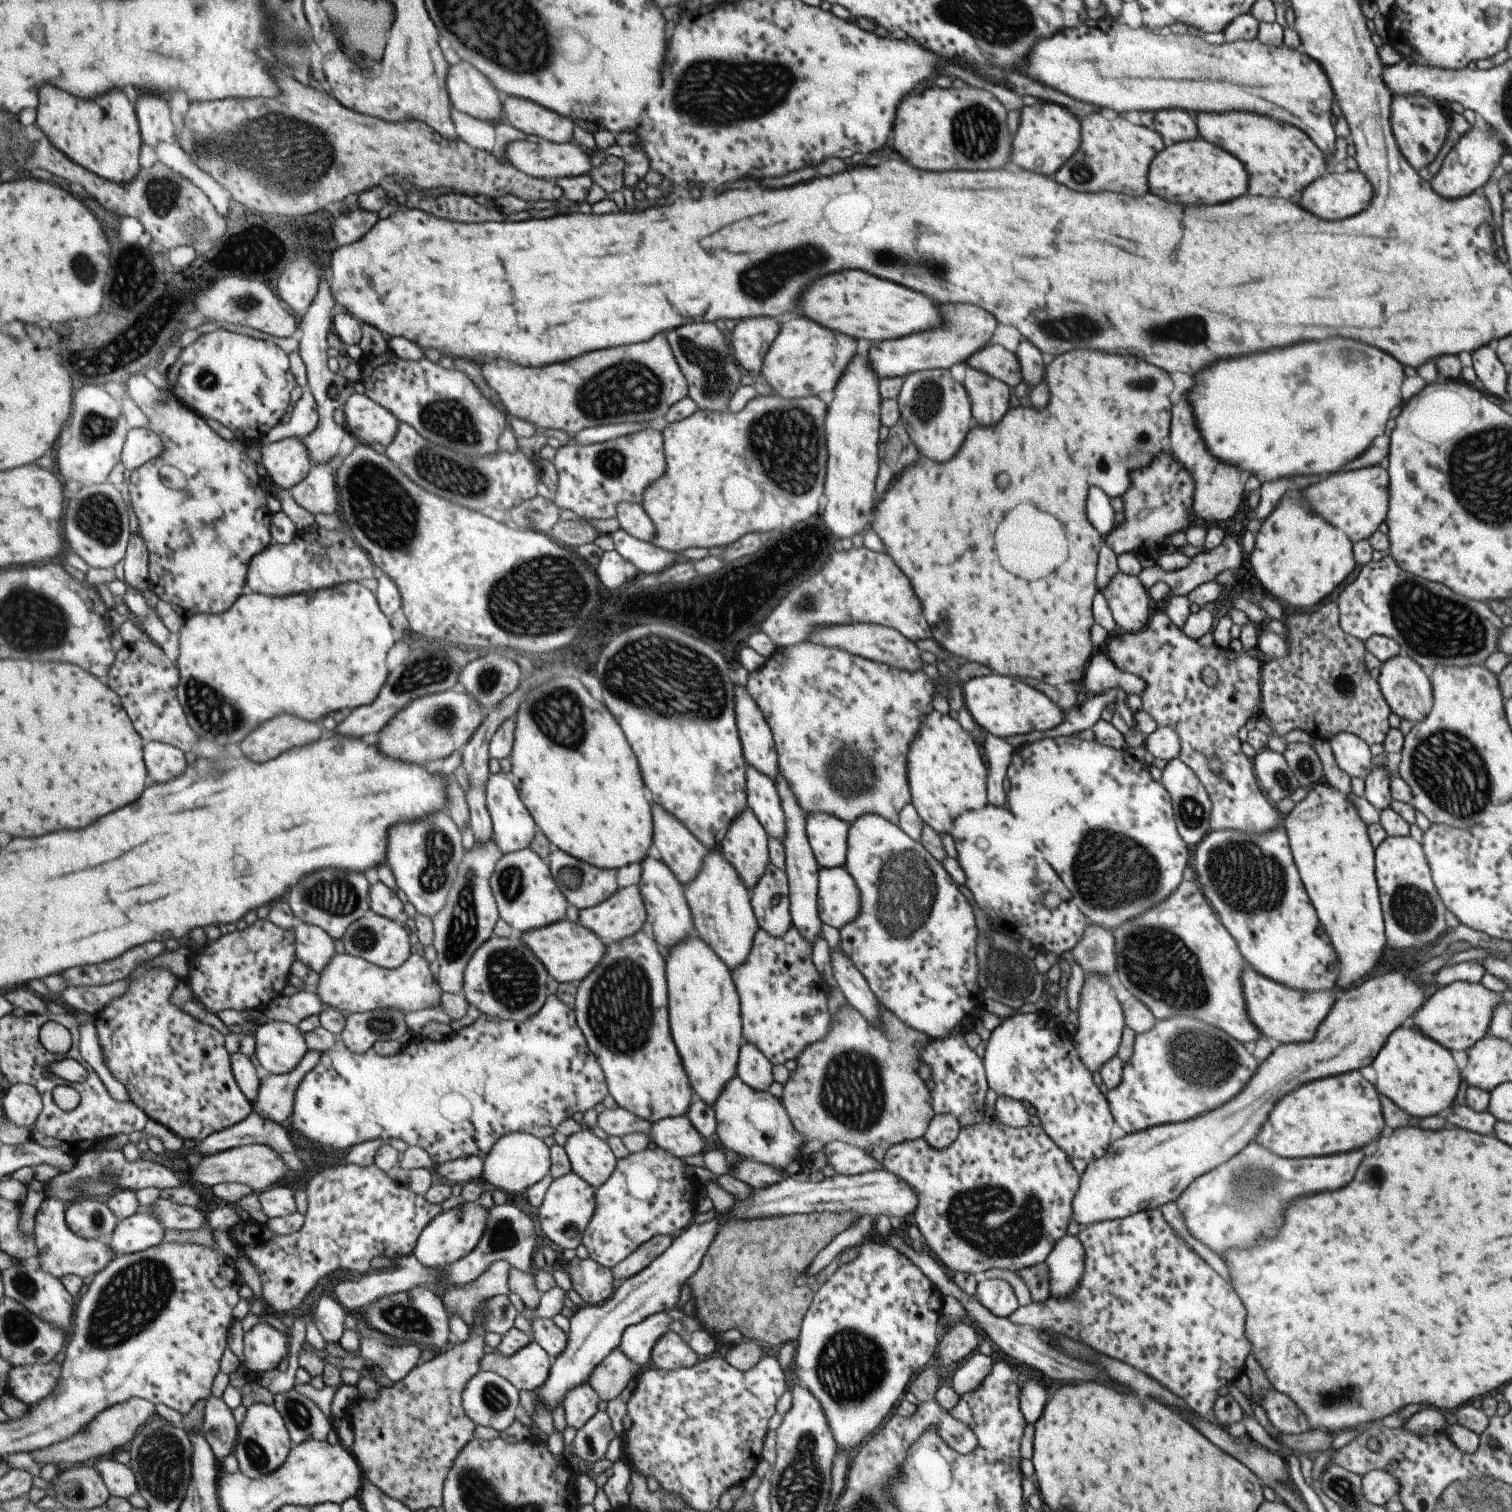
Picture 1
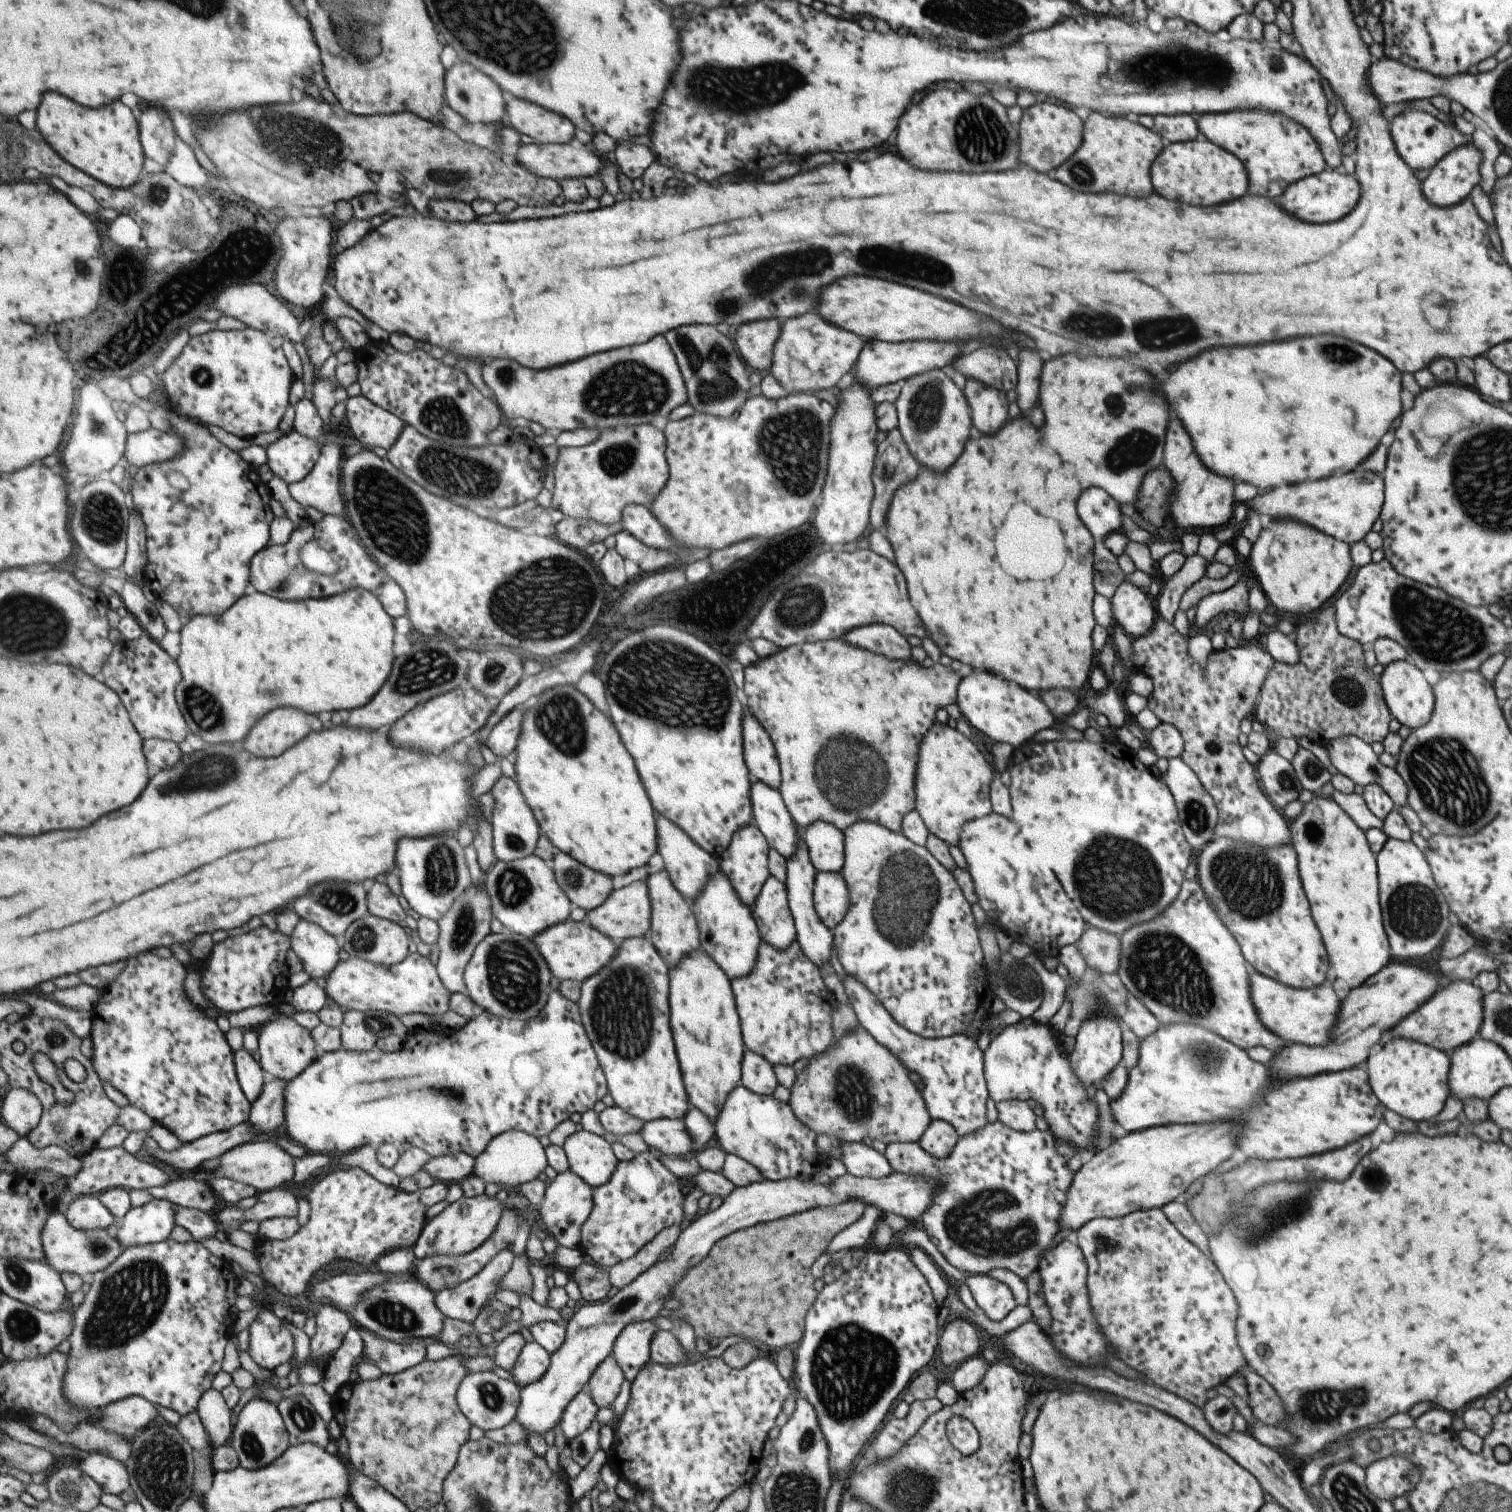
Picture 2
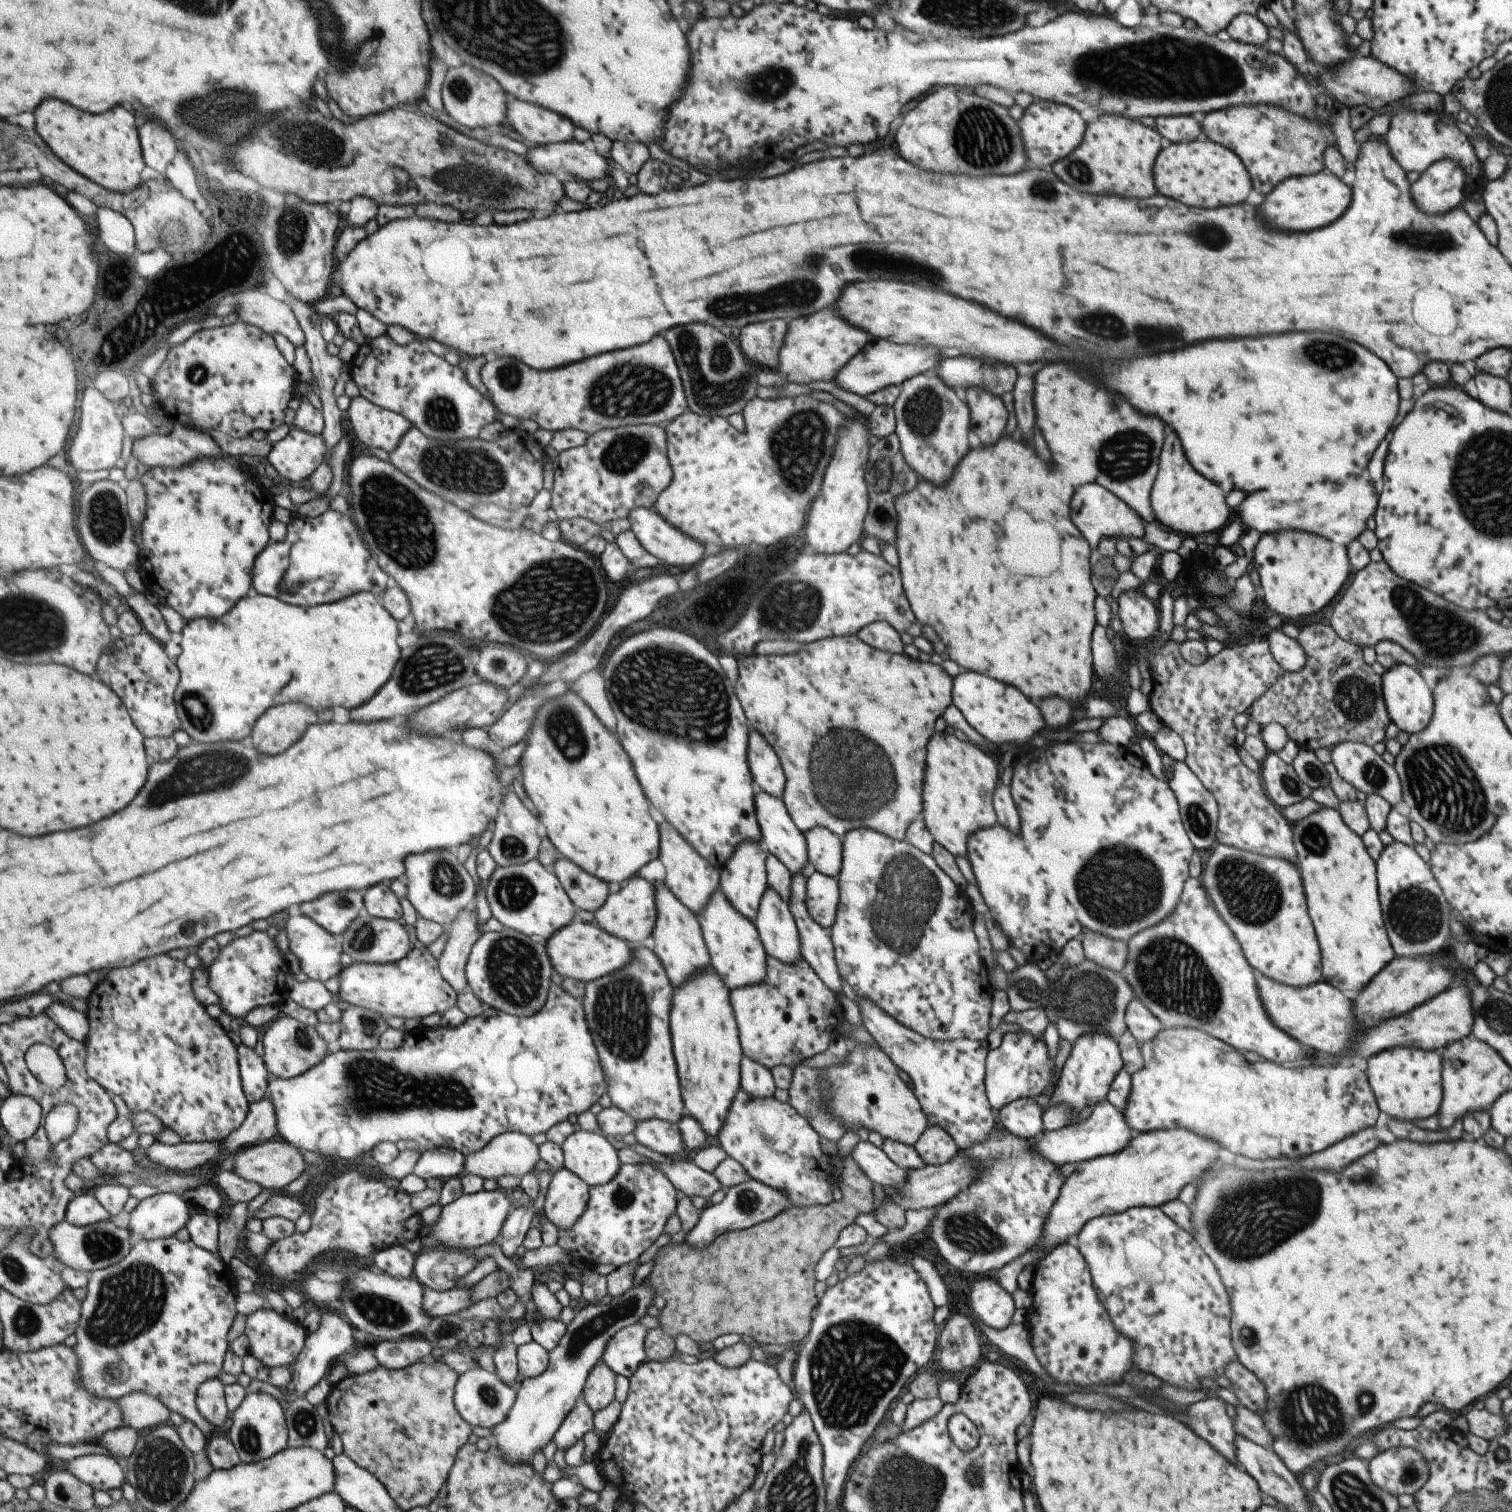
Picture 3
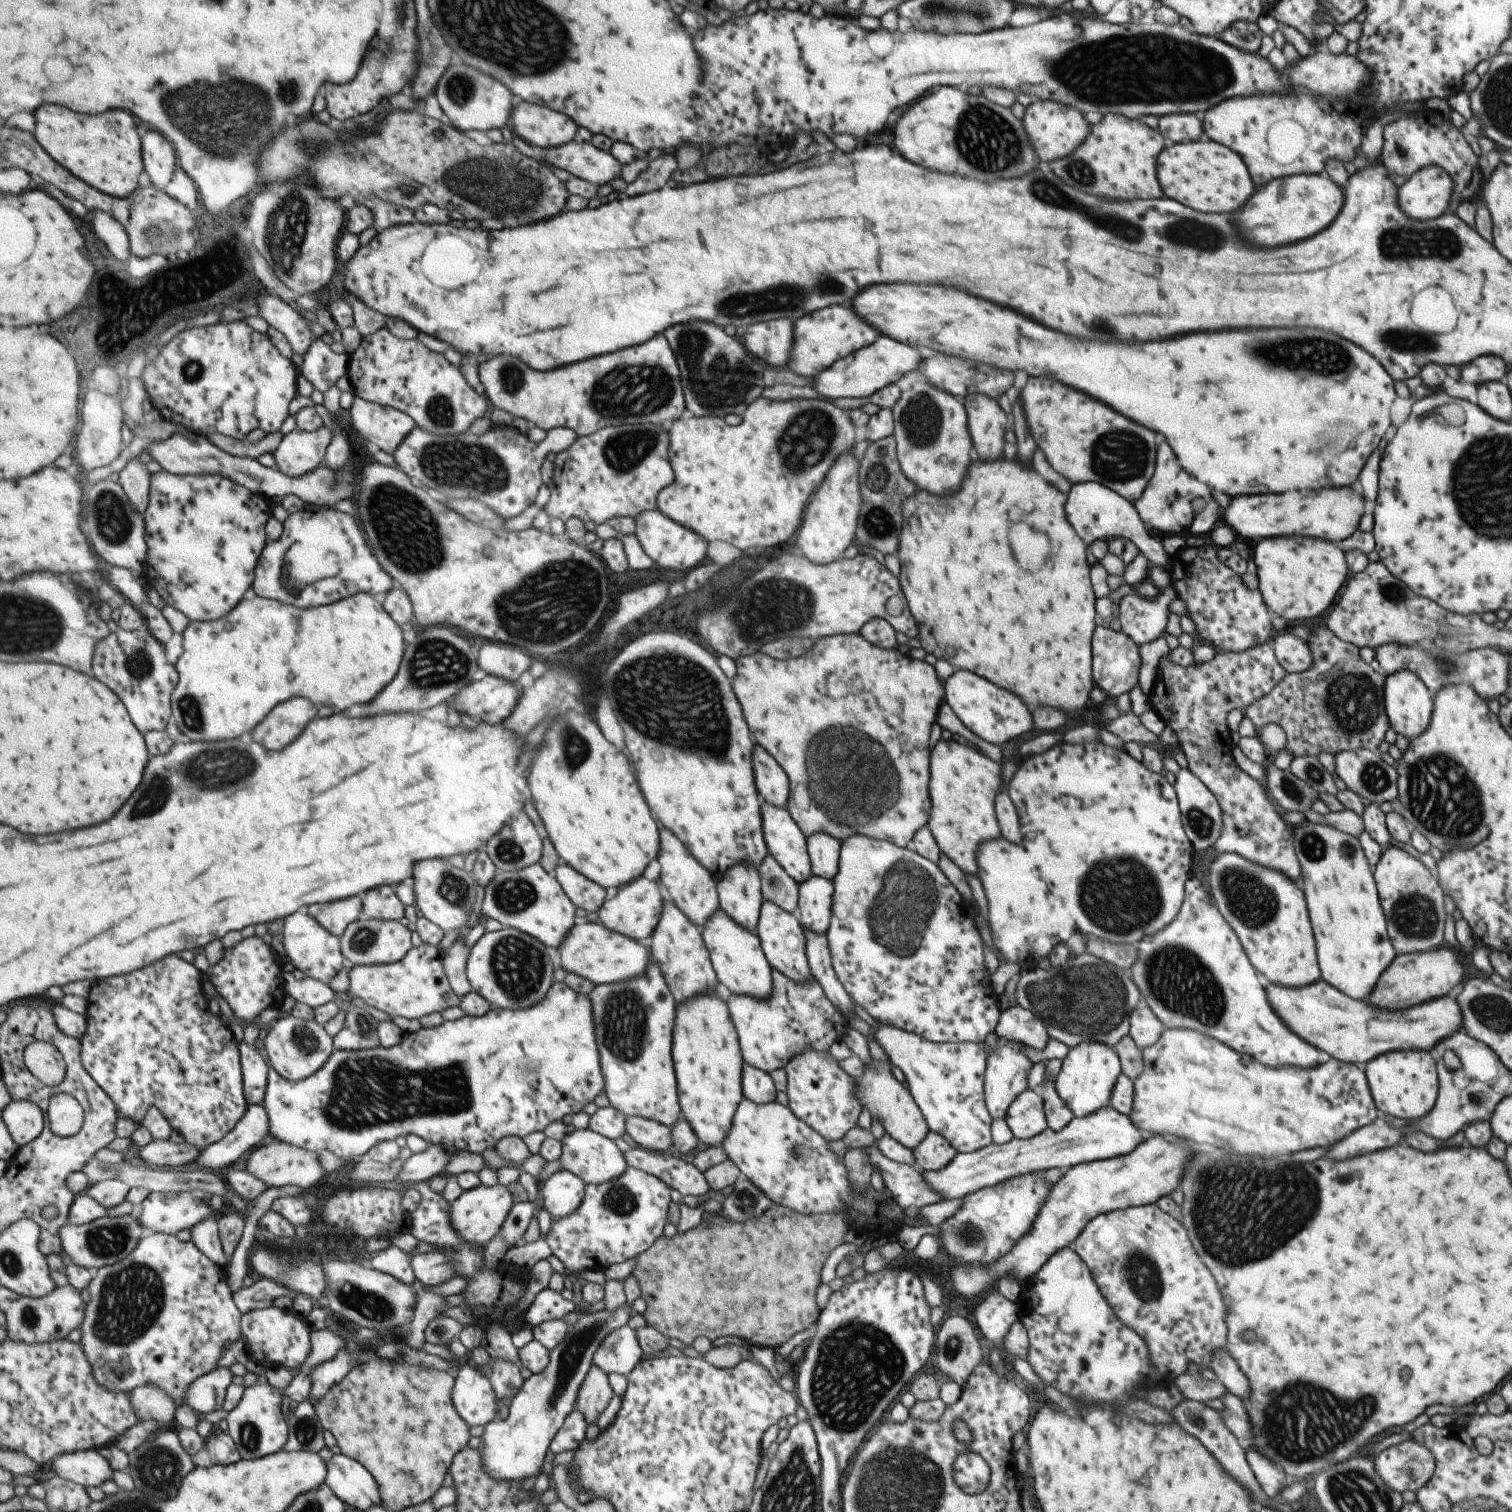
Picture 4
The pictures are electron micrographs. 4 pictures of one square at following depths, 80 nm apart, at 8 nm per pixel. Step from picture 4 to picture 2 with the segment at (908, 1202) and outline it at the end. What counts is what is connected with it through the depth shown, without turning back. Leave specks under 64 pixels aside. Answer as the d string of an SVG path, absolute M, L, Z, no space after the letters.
M849 1141L835 1144L840 1152L839 1162L843 1164L846 1172L853 1176L879 1178L894 1172L887 1159L871 1146Z

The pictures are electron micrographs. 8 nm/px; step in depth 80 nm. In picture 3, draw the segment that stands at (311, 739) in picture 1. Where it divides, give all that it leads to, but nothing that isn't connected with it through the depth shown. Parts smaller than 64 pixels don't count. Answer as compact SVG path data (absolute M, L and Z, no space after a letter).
M303 703L271 707L254 725L253 746L263 754L283 754L311 724L319 722L317 712Z

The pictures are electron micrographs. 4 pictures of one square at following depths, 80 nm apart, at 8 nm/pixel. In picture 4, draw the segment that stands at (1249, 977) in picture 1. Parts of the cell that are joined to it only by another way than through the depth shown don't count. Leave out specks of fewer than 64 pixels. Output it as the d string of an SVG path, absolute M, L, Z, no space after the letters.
M1321 980L1298 989L1264 982L1264 991L1269 1006L1291 1032L1339 1062L1367 1062L1391 1051L1428 1051L1441 1039L1463 1031L1456 998L1447 995L1393 1012L1377 1012Z

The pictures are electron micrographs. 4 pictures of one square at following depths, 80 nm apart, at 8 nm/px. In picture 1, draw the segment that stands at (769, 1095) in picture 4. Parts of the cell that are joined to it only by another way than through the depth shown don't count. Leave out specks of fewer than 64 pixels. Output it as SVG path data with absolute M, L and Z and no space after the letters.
M743 1040L738 1050L735 1076L753 1090L767 1091L773 1082L772 1065L759 1049Z

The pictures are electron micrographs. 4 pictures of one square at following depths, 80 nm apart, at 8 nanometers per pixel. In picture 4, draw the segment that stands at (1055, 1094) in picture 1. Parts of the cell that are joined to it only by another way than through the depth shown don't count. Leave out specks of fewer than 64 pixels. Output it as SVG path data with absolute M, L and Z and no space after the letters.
M1003 1041L986 1055L984 1070L984 1103L993 1119L1003 1118L1013 1099L1027 1087L1026 1074L1033 1065L1025 1055L1024 1045L1017 1041Z

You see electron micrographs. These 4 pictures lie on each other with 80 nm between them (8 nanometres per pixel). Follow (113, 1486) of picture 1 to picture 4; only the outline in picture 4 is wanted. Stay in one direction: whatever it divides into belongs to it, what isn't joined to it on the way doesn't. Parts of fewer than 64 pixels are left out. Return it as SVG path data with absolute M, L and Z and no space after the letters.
M96 1449L62 1454L52 1465L56 1474L86 1487L101 1486L107 1480L114 1480L116 1471Z

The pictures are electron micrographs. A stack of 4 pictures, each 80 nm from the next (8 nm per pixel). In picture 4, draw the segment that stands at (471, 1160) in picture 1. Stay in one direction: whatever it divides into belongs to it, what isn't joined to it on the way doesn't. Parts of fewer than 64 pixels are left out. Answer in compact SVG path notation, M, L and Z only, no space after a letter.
M428 1145L424 1151L414 1154L404 1164L402 1173L398 1178L387 1185L399 1187L402 1183L405 1184L405 1182L419 1180L429 1182L431 1178L446 1174L446 1168L453 1157L453 1152L442 1146Z

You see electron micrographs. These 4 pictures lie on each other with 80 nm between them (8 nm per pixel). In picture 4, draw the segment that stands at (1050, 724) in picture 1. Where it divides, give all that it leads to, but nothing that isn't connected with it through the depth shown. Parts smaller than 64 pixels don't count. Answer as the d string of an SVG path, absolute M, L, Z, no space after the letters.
M958 669L944 680L943 697L944 702L951 707L957 718L975 736L979 736L992 745L1003 744L1017 736L1023 736L1023 734L1031 732L1034 727L1029 710L1015 694L1001 690L1001 688L993 686L991 682L985 682L983 678L973 676L971 672L963 672Z

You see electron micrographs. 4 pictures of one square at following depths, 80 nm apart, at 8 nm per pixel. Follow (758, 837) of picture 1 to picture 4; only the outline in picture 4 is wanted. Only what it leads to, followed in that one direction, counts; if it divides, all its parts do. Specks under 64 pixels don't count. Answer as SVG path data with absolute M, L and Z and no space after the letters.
M747 863L733 865L716 879L719 909L742 928L755 932L763 899L757 868Z

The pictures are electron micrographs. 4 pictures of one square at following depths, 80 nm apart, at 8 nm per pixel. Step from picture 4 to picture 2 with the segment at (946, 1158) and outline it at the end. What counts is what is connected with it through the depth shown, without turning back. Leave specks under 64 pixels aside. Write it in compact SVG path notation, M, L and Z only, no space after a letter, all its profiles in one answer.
M931 1119L923 1134L919 1137L918 1145L932 1157L946 1157L957 1142L958 1134L946 1120Z

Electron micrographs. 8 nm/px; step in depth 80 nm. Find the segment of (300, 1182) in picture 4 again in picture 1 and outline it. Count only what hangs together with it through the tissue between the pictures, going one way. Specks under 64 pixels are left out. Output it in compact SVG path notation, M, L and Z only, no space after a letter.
M263 1145L235 1147L217 1154L205 1155L201 1157L198 1165L190 1167L190 1176L197 1184L213 1188L219 1183L243 1183L258 1194L271 1188L271 1184L277 1184L283 1176L287 1176L287 1172L289 1167L279 1153Z

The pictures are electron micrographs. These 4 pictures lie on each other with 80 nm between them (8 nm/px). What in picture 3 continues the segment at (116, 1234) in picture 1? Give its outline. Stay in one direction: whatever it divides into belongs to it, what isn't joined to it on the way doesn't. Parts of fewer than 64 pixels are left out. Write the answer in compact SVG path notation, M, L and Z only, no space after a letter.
M159 1193L140 1200L129 1213L126 1228L134 1241L173 1237L186 1226L193 1208L191 1202L177 1193Z

